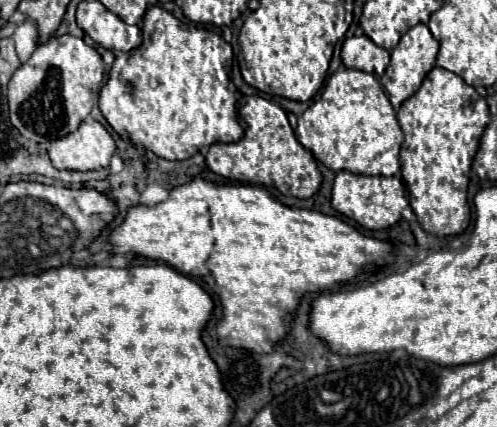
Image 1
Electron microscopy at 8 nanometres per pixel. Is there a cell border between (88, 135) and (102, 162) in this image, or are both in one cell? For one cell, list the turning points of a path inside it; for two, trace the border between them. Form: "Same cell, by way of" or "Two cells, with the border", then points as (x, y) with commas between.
Same cell, by way of (102, 155)

